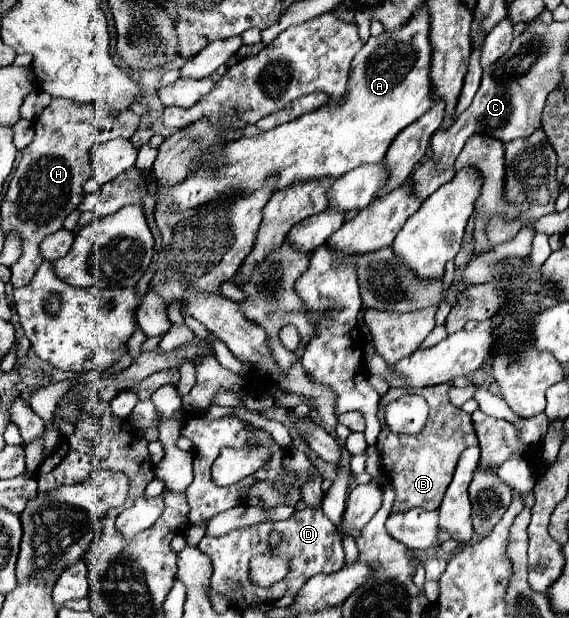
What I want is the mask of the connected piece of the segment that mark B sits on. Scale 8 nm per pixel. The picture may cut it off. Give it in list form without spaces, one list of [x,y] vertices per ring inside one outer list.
[[[442,383],[418,391],[406,391],[406,389],[390,389],[382,399],[380,399],[380,409],[378,409],[378,419],[380,423],[384,421],[384,407],[392,399],[404,395],[404,393],[418,393],[422,395],[428,405],[430,405],[430,417],[426,423],[426,429],[418,435],[396,435],[388,427],[382,427],[378,435],[378,447],[382,449],[382,461],[384,461],[384,473],[392,481],[396,489],[396,501],[394,501],[394,513],[412,509],[412,507],[424,507],[424,509],[438,509],[450,481],[454,467],[458,463],[460,453],[466,447],[478,445],[470,415],[464,413],[462,409],[454,407],[448,397],[448,389],[452,383]]]

